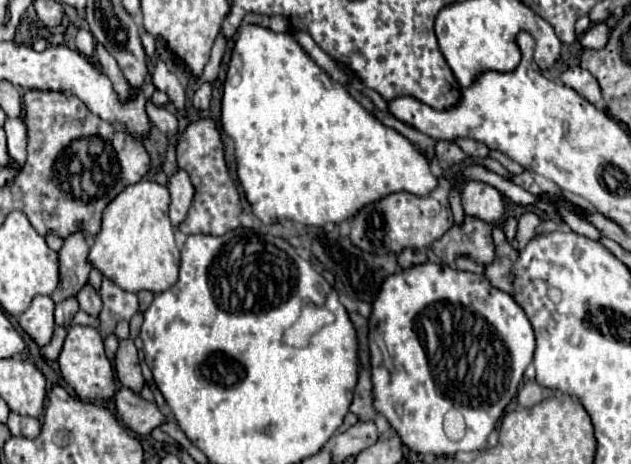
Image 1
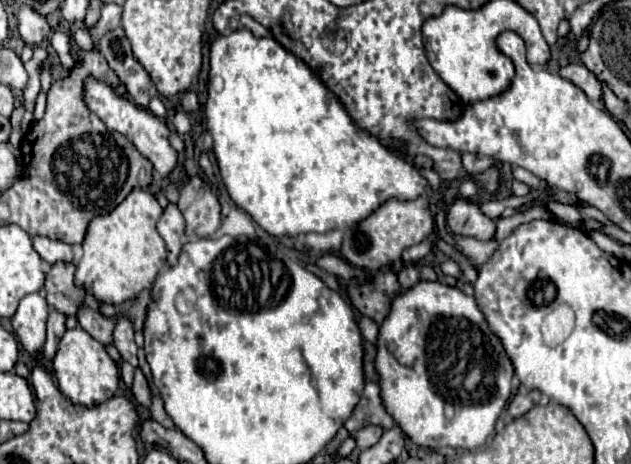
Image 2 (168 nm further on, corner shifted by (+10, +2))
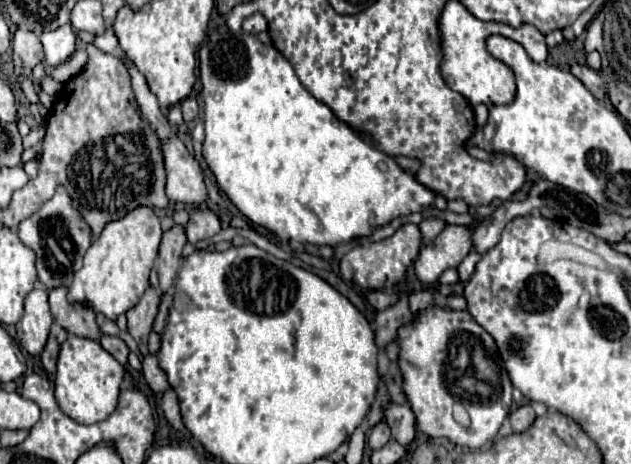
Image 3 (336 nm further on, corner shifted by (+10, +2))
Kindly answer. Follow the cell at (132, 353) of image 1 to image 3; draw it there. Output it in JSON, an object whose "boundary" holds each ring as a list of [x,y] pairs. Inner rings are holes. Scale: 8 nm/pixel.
{"boundary":[[[148,288],[144,292],[144,296],[140,298],[140,302],[126,312],[126,320],[128,320],[128,332],[130,336],[138,342],[138,348],[140,348],[140,354],[146,356],[148,354],[148,348],[146,348],[146,340],[148,340],[148,334],[152,330],[152,322],[154,322],[154,316],[158,312],[158,304],[160,304],[160,298],[158,298],[158,292],[154,288]]]}

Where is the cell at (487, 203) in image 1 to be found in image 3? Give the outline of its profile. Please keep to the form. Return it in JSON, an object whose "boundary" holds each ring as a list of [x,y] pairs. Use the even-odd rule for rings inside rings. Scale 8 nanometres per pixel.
{"boundary":[[[446,224],[436,240],[420,250],[414,264],[418,280],[424,284],[434,284],[446,268],[456,268],[472,250],[472,234],[472,226]]]}

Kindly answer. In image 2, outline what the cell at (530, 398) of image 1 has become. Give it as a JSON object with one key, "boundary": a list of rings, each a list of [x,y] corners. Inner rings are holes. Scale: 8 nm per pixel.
{"boundary":[[[522,392],[522,394],[516,394],[516,396],[512,398],[512,402],[508,404],[508,412],[510,412],[512,418],[520,418],[520,416],[524,416],[532,406],[534,406],[532,398]]]}

